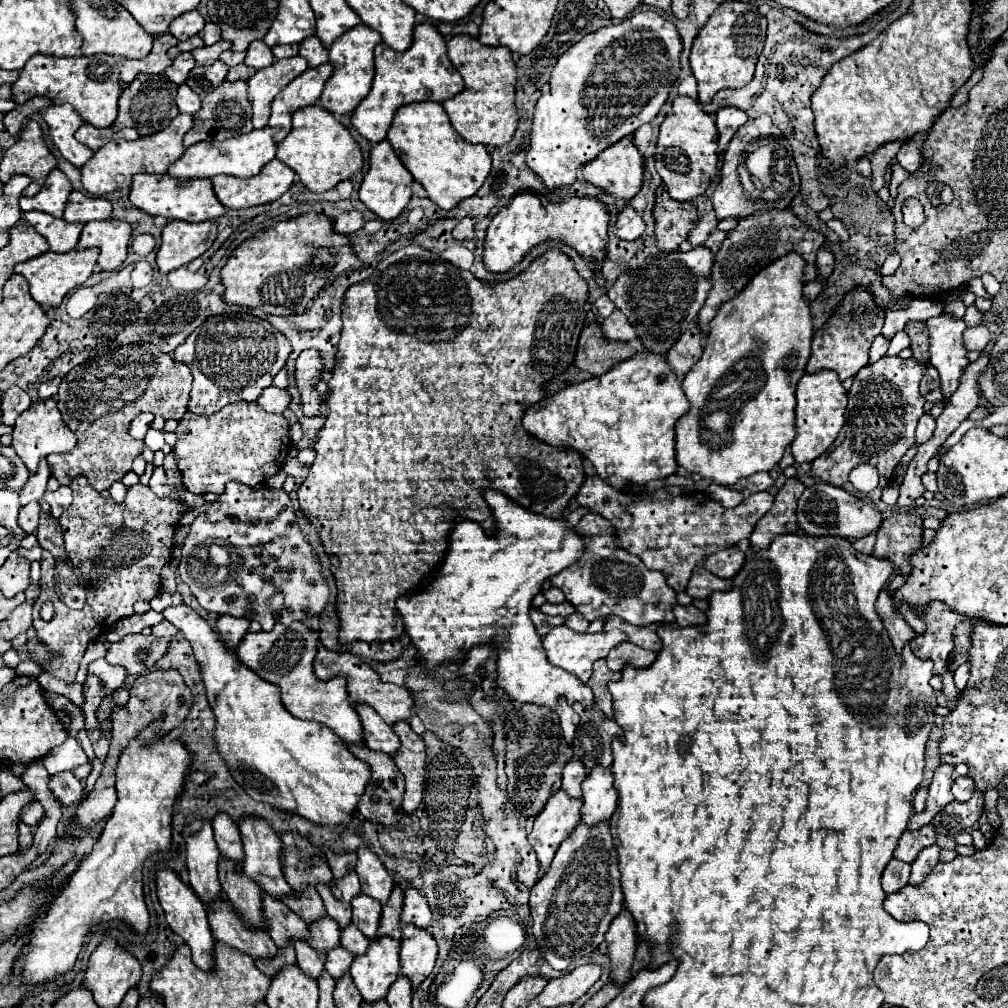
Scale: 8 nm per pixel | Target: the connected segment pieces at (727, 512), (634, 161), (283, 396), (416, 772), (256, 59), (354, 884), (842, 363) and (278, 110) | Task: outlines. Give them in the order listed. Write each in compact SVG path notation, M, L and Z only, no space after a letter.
M595 475L583 481L577 501L579 505L607 517L617 529L619 545L623 545L629 553L637 553L649 569L661 571L671 589L685 591L691 571L703 563L703 557L751 537L755 523L763 517L763 513L767 513L767 509L771 509L773 495L769 491L753 493L741 505L723 509L703 493L673 497L663 489L657 489L655 493L643 491L641 495L633 495L607 485Z
M631 137L603 149L593 161L581 167L583 179L601 187L603 191L629 201L637 195L643 183L643 159Z
M277 387L263 389L263 395L257 399L257 403L269 413L283 413L287 409L289 401L291 401L289 393L283 389L277 389Z
M409 723L395 725L395 733L401 739L401 749L393 755L393 761L395 765L399 765L401 773L407 779L403 809L407 813L415 813L415 809L423 801L425 791L425 743L417 733L413 733Z
M253 41L247 49L247 57L245 57L245 63L253 69L261 69L261 67L267 67L273 63L273 53L271 49L263 43L263 41Z
M351 871L345 877L335 879L335 885L331 885L331 891L333 891L333 895L335 895L337 901L351 903L351 899L361 893L361 883L357 879L357 873Z
M859 287L849 289L843 295L837 309L833 311L833 315L827 319L827 323L815 331L811 359L805 367L807 373L831 369L839 375L841 381L847 377L853 377L857 373L857 369L867 365L869 347L871 347L875 335L881 333L883 323L885 323L885 309L875 303L873 295L867 289L859 289Z
M329 63L319 65L315 69L307 69L299 77L295 77L271 103L271 117L269 127L273 129L273 141L279 143L287 137L291 131L291 115L307 105L313 105L329 75L333 73L333 67Z

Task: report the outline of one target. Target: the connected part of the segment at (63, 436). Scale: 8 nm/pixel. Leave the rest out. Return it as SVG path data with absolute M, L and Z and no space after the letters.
M47 399L47 401L35 403L33 407L29 407L27 411L23 411L17 417L11 447L21 457L25 467L31 473L35 473L37 463L39 463L41 457L47 457L51 453L67 453L67 451L71 451L75 447L75 443L77 443L77 439L75 439L73 431L65 425L65 421L63 421L63 417L61 417L61 413L57 409L57 403L53 399Z

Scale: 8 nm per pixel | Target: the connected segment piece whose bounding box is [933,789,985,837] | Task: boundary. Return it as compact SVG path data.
M975 789L973 797L965 803L961 801L951 801L945 809L941 809L935 817L933 817L933 825L935 825L935 831L937 833L943 833L943 835L951 835L955 837L957 833L965 831L965 829L971 829L977 819L981 817L985 809L985 803L983 803L983 791Z

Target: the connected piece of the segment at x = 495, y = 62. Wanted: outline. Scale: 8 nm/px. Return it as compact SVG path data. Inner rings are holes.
M455 35L447 41L449 59L465 81L465 89L455 97L443 101L451 125L469 143L481 143L487 147L499 147L511 141L517 129L515 111L515 63L505 46L491 47L468 35Z

